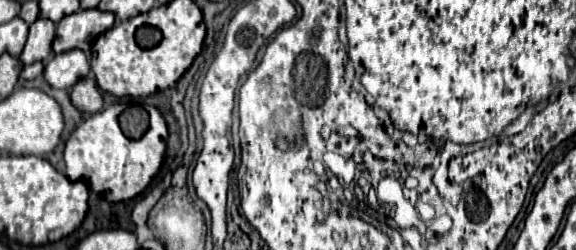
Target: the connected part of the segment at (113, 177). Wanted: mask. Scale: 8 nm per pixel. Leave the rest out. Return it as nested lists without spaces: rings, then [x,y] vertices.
[[[112,104],[102,112],[92,114],[70,134],[64,150],[66,176],[70,180],[86,182],[90,190],[102,194],[108,202],[122,202],[142,194],[152,182],[154,174],[159,171],[166,152],[168,128],[158,108],[148,106],[150,128],[138,140],[126,138],[122,134],[118,124],[122,110],[122,104]]]

